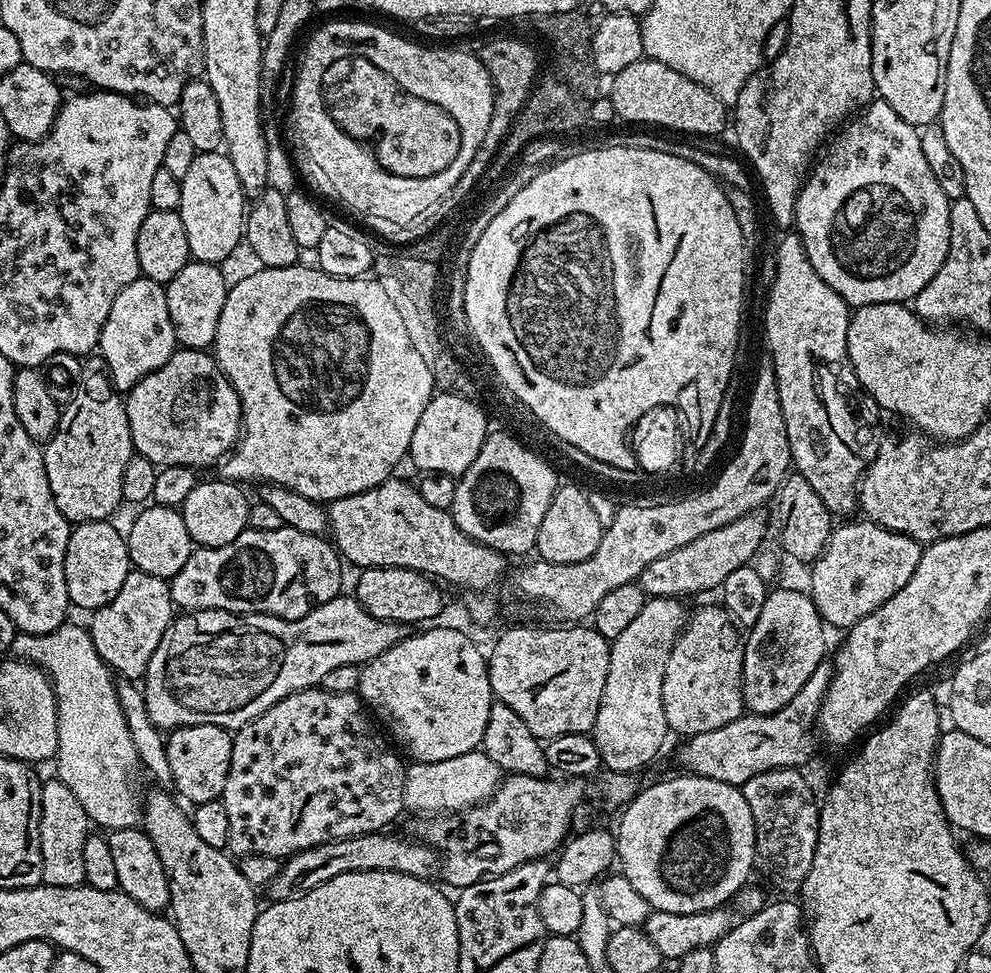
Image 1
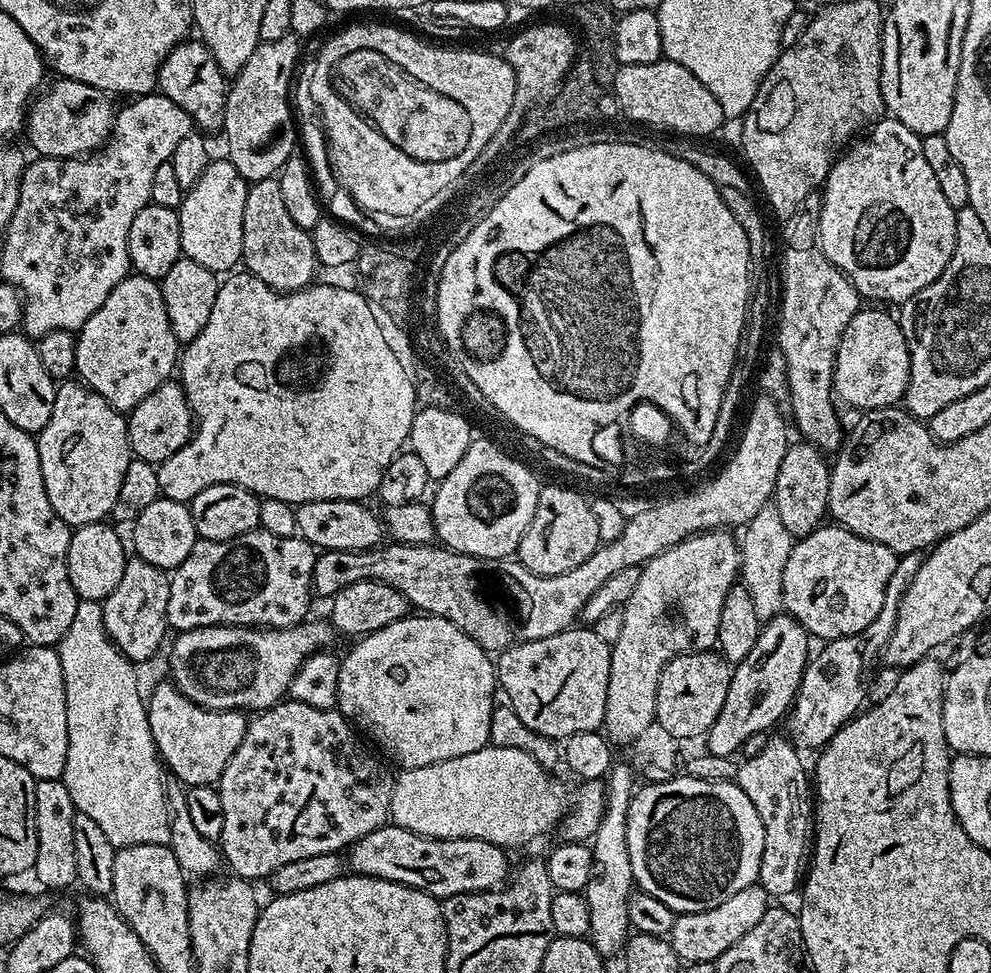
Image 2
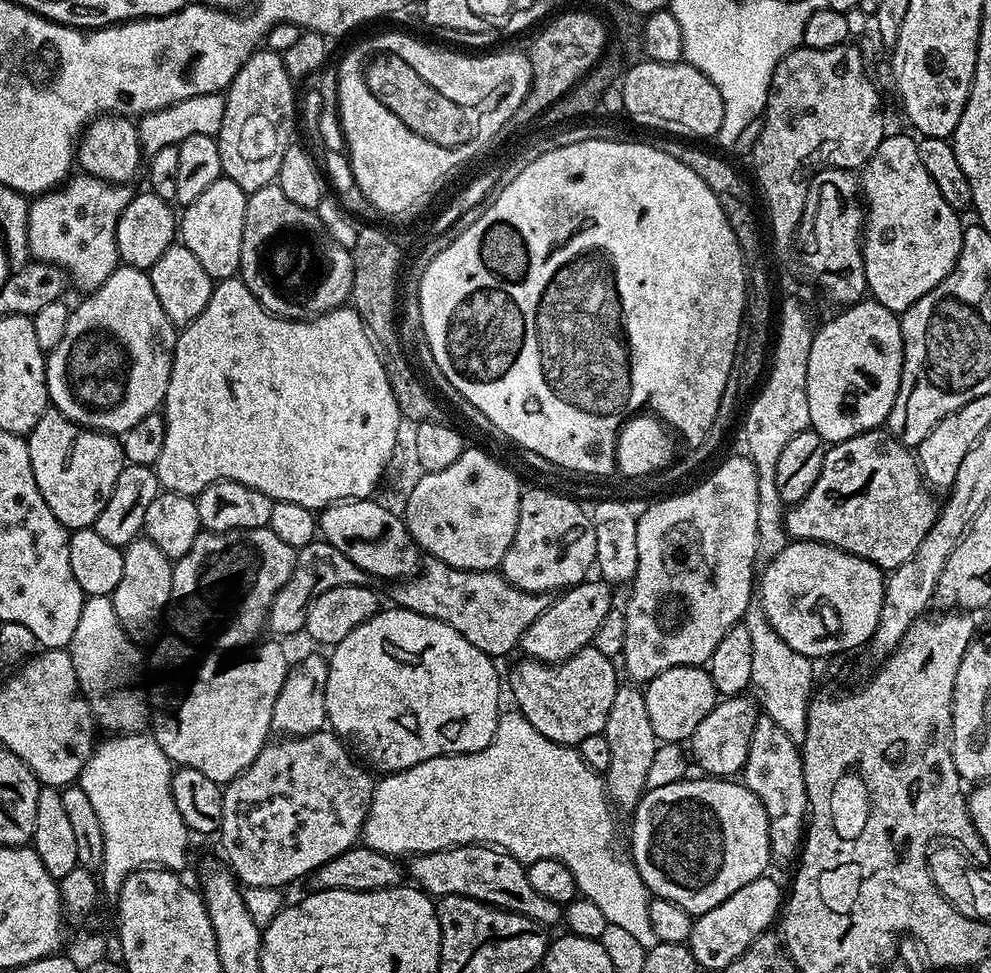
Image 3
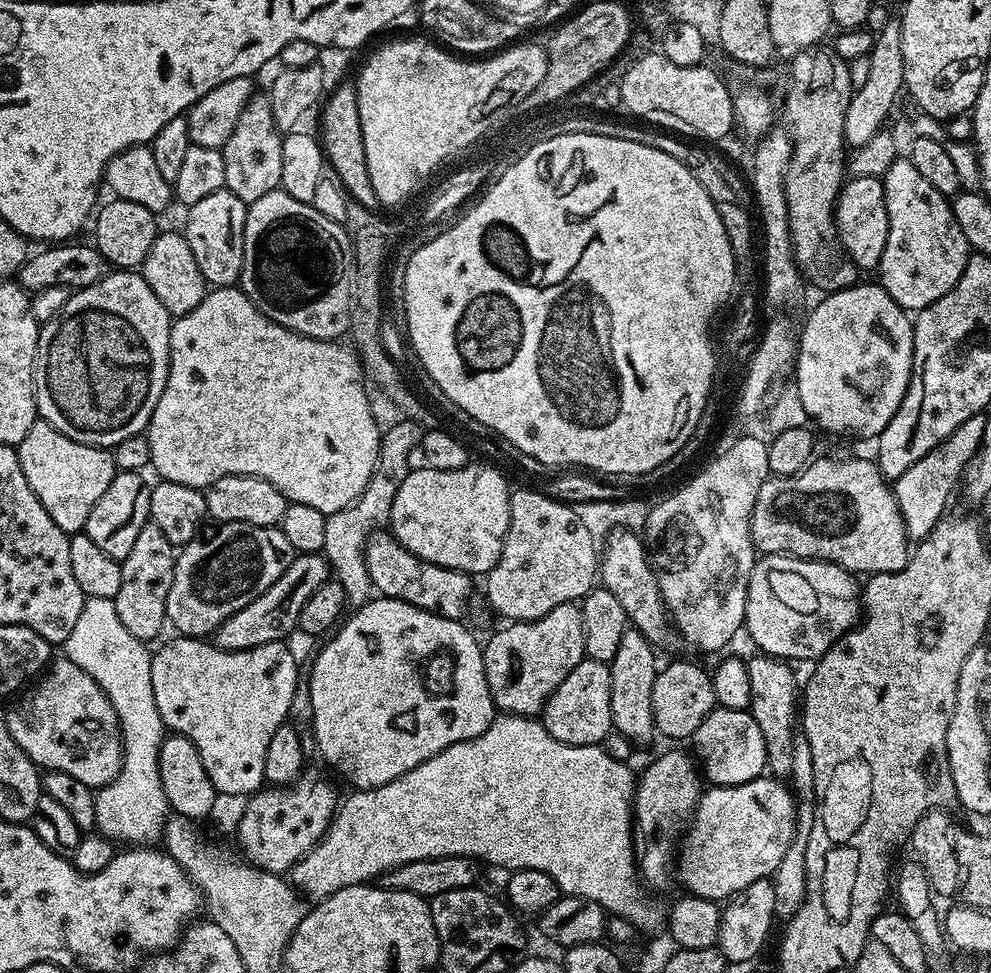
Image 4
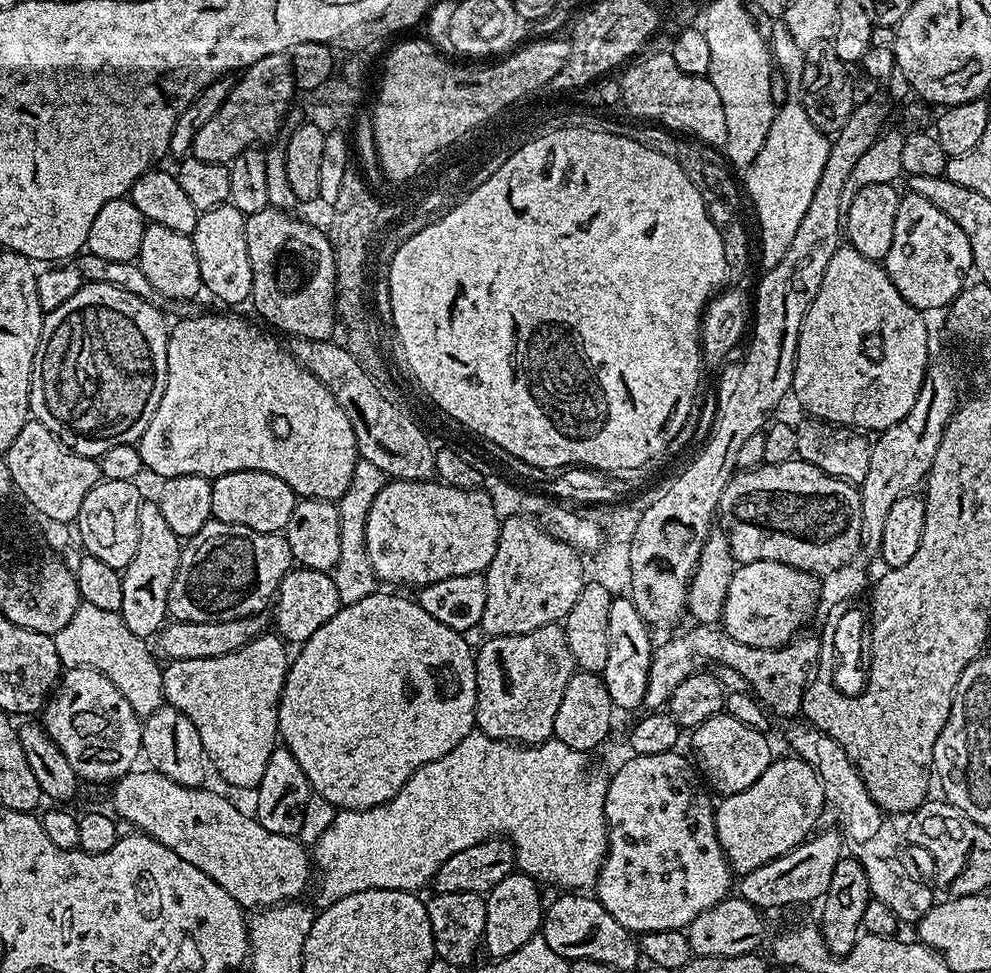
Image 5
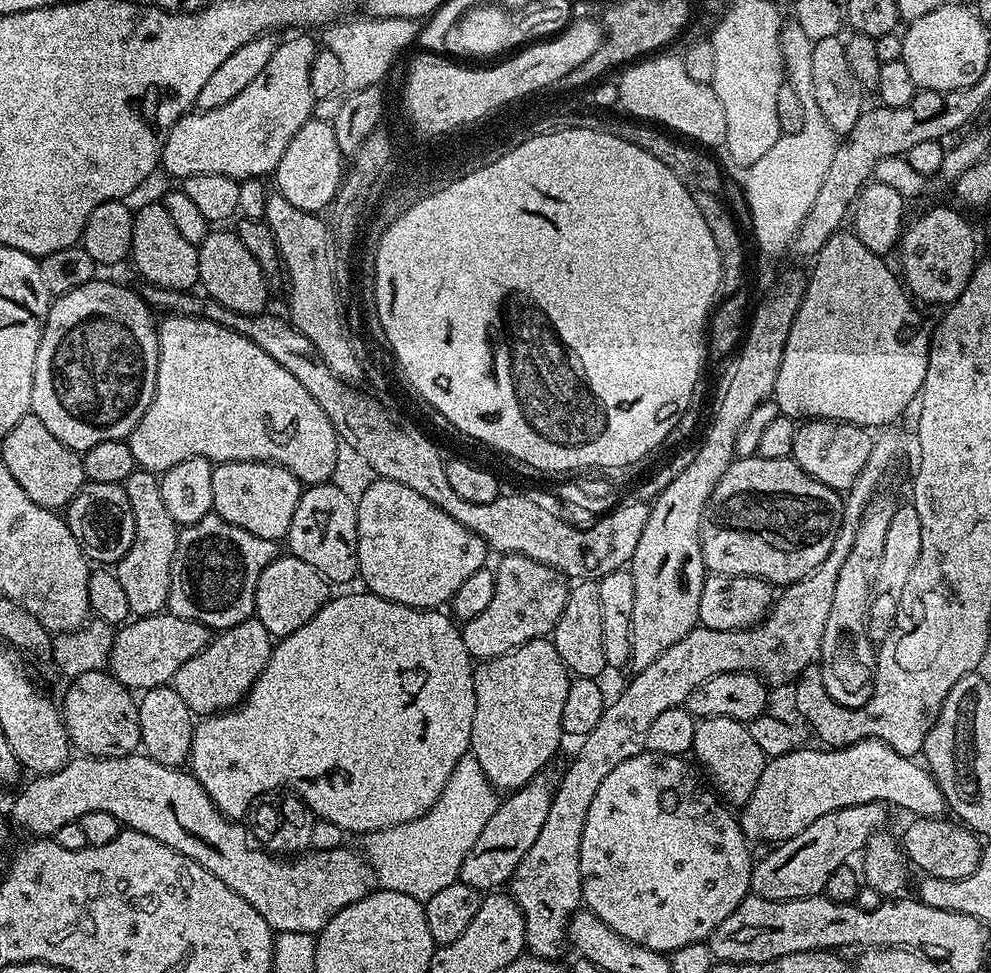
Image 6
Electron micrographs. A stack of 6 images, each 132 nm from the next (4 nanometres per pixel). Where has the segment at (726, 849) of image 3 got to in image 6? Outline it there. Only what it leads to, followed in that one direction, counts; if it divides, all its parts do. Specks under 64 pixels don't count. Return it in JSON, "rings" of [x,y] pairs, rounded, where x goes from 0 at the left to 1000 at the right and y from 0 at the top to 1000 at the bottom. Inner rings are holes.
{"rings":[[[868,761],[864,765],[855,765],[853,769],[837,768],[832,771],[830,768],[812,767],[802,769],[797,775],[778,778],[772,784],[769,791],[769,800],[761,812],[761,816],[751,827],[746,836],[745,842],[747,852],[756,864],[779,863],[786,865],[801,861],[801,857],[809,857],[817,845],[825,845],[829,837],[838,837],[847,830],[857,830],[867,826],[891,826],[912,830],[915,826],[920,826],[920,839],[927,841],[929,839],[952,840],[955,835],[953,817],[946,808],[945,801],[939,793],[935,792],[931,784],[923,785],[925,782],[918,777],[911,777],[902,772],[891,761]]]}

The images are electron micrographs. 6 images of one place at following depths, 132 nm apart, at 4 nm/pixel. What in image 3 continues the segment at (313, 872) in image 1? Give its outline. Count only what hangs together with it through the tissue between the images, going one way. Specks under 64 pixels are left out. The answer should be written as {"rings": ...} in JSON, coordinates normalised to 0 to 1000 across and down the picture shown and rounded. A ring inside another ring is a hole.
{"rings":[[[467,867],[461,872],[427,876],[425,880],[417,880],[411,885],[410,896],[415,903],[417,900],[421,904],[417,905],[437,923],[445,921],[478,923],[487,929],[496,929],[499,933],[510,933],[512,937],[522,937],[550,952],[565,950],[567,946],[566,930],[555,927],[555,923],[547,923],[547,919],[541,918],[539,911],[535,911],[532,891],[517,881],[514,876],[508,876],[506,872],[498,872],[490,867]]]}

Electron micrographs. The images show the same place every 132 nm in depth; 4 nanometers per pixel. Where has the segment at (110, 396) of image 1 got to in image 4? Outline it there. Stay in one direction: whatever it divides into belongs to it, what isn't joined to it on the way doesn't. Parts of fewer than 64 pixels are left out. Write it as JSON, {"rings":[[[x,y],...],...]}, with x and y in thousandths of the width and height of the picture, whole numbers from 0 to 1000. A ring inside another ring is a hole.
{"rings":[[[37,430],[34,438],[26,442],[26,450],[22,450],[16,466],[22,475],[22,487],[26,487],[26,495],[30,495],[30,504],[34,504],[38,516],[46,520],[46,528],[50,528],[65,547],[84,548],[91,524],[95,524],[99,512],[107,508],[111,495],[117,490],[119,482],[112,464],[75,454],[75,450],[67,450],[67,446]]]}

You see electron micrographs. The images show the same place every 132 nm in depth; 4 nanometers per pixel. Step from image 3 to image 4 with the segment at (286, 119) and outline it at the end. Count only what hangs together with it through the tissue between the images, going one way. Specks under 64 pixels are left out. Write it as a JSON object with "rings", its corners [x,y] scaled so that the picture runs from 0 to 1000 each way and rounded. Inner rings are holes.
{"rings":[[[258,97],[248,105],[248,109],[240,121],[240,129],[236,129],[236,138],[232,138],[232,142],[226,147],[224,155],[228,166],[226,192],[240,203],[244,203],[246,210],[252,211],[260,208],[260,203],[264,203],[264,199],[272,199],[283,193],[283,184],[285,183],[285,138],[279,132],[276,113],[272,111],[269,98]]]}

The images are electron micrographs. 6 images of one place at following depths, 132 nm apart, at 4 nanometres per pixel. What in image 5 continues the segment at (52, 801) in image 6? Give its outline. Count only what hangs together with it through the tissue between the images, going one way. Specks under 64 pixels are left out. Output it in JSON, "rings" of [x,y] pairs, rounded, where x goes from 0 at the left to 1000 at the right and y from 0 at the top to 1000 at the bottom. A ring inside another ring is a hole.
{"rings":[[[134,791],[121,799],[116,803],[113,814],[113,826],[117,829],[116,838],[122,844],[126,843],[129,847],[134,847],[134,852],[140,853],[146,859],[152,859],[154,863],[163,865],[163,869],[168,869],[172,874],[176,874],[176,878],[180,878],[180,882],[188,882],[188,886],[192,886],[192,890],[200,890],[200,894],[204,894],[204,898],[208,898],[212,902],[216,902],[216,906],[220,906],[220,911],[224,911],[224,915],[228,915],[228,919],[232,919],[242,928],[243,933],[247,935],[261,935],[263,933],[274,933],[277,929],[298,926],[307,917],[307,912],[312,912],[313,905],[317,900],[317,889],[313,883],[313,876],[308,868],[304,867],[298,859],[286,859],[285,857],[272,857],[268,852],[260,846],[257,838],[245,835],[238,826],[233,826],[226,818],[221,818],[218,814],[209,814],[209,809],[189,810],[188,808],[180,808],[180,804],[172,804],[172,800],[168,800],[163,795],[146,791]]]}

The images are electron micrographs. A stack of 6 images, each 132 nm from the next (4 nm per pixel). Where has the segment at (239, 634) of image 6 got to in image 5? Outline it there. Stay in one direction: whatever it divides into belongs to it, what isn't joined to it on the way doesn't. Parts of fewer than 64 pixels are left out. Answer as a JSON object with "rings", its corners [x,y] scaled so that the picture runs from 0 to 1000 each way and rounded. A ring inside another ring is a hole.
{"rings":[[[267,652],[232,672],[224,672],[224,676],[175,678],[169,683],[170,687],[164,688],[166,720],[196,742],[196,750],[200,750],[200,758],[204,758],[211,786],[217,792],[219,789],[223,800],[238,810],[257,811],[264,804],[264,795],[268,795],[272,775],[281,767],[283,714],[293,681],[293,670],[291,674],[290,668],[288,659],[282,654]]]}

